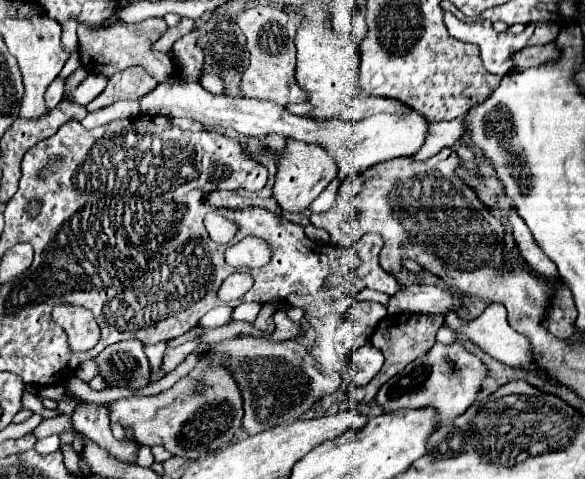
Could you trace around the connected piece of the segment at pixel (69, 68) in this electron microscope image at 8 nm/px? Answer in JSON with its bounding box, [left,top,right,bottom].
[58,49,81,78]

